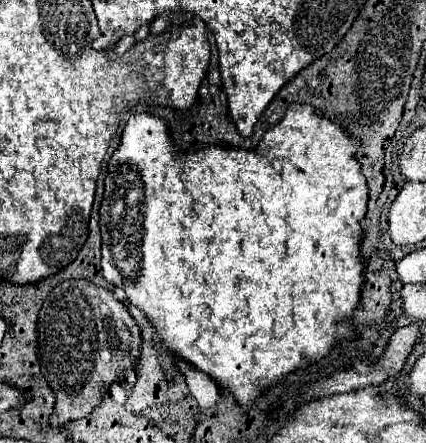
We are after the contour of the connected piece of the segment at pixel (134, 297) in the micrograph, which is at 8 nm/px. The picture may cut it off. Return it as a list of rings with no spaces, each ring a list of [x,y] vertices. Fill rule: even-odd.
[[[293,105],[289,113],[281,119],[281,125],[275,125],[265,133],[261,145],[253,151],[229,149],[229,147],[205,147],[193,153],[179,153],[173,147],[173,141],[167,131],[167,123],[159,117],[137,113],[133,115],[121,137],[119,149],[113,153],[107,165],[105,193],[99,209],[99,227],[103,235],[103,277],[113,287],[123,287],[131,305],[141,309],[149,323],[155,327],[155,351],[161,357],[169,357],[171,361],[163,361],[163,371],[169,381],[177,375],[177,359],[193,365],[203,371],[217,385],[225,387],[237,401],[239,407],[249,409],[257,403],[265,391],[279,381],[283,381],[289,373],[297,369],[305,369],[315,361],[321,361],[341,339],[355,339],[353,329],[353,309],[361,305],[361,287],[365,273],[365,259],[361,257],[361,219],[367,213],[367,183],[361,173],[359,161],[353,157],[353,141],[333,125],[333,121],[325,121],[325,117],[313,113],[309,105]]]

